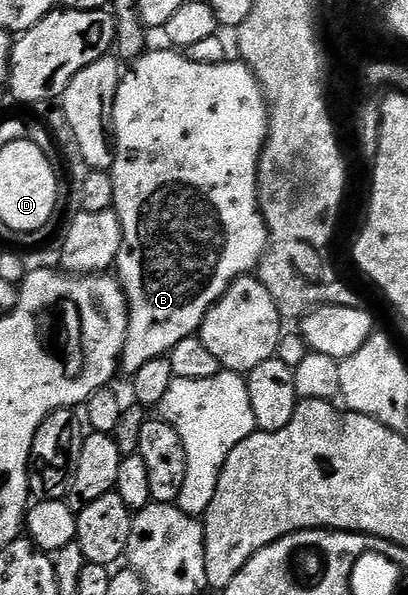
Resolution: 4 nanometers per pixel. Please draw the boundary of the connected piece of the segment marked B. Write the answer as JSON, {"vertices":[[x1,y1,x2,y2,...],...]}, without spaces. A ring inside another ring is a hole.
{"vertices":[[164,49,165,51,146,50,144,55,140,55,138,59,132,60,128,64,127,70,121,76,121,84,117,90,115,97,115,105,113,106,113,133,115,136,115,154,113,156,113,165,111,174,113,184,115,185,115,197,113,198,112,210,117,212,119,217,119,225,121,226,121,248,117,254,115,264,115,274,121,281,121,288,125,290,125,296,129,302,129,328,127,329,127,341,123,345,123,353,121,354,122,372,126,371,126,376,131,377,139,369,143,369,143,365,152,359,160,359,168,356,169,350,175,345,179,345,179,341,183,341,187,337,197,335,201,329,201,323,205,319,205,315,216,305,223,297,223,293,229,288,236,279,241,278,258,270,261,259,265,256,265,251,269,248,269,230,265,224,265,218,261,216,261,206,257,200,257,158,261,156,261,150,265,147,265,139,269,136,269,109,265,105,265,95,261,91,259,81,253,76,253,70,243,61,226,61,223,63,200,63,199,61,191,61,180,50]]}

